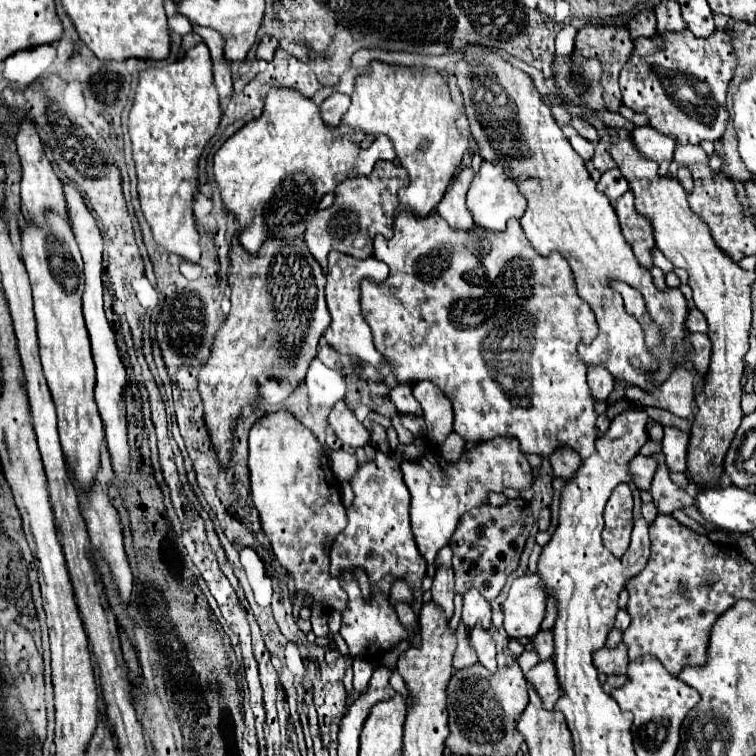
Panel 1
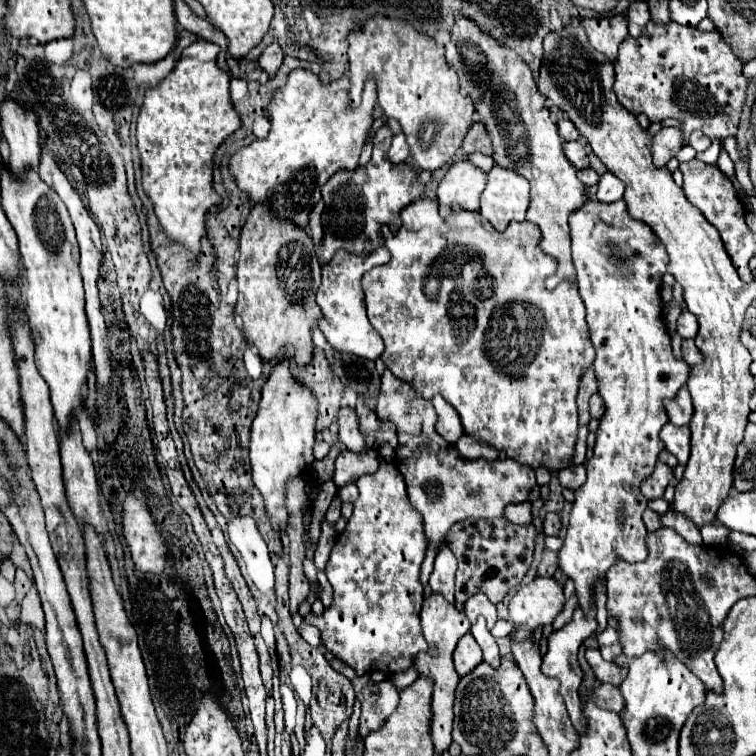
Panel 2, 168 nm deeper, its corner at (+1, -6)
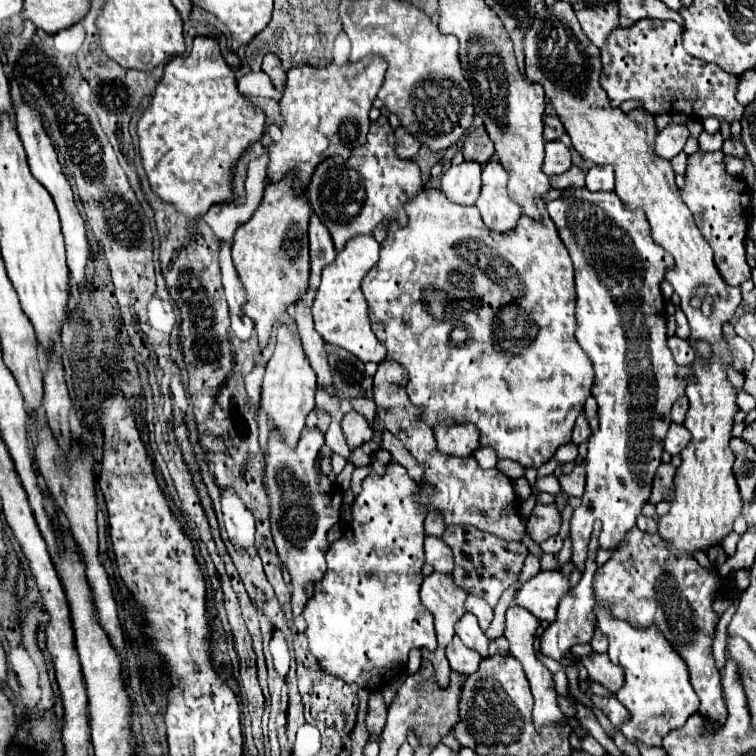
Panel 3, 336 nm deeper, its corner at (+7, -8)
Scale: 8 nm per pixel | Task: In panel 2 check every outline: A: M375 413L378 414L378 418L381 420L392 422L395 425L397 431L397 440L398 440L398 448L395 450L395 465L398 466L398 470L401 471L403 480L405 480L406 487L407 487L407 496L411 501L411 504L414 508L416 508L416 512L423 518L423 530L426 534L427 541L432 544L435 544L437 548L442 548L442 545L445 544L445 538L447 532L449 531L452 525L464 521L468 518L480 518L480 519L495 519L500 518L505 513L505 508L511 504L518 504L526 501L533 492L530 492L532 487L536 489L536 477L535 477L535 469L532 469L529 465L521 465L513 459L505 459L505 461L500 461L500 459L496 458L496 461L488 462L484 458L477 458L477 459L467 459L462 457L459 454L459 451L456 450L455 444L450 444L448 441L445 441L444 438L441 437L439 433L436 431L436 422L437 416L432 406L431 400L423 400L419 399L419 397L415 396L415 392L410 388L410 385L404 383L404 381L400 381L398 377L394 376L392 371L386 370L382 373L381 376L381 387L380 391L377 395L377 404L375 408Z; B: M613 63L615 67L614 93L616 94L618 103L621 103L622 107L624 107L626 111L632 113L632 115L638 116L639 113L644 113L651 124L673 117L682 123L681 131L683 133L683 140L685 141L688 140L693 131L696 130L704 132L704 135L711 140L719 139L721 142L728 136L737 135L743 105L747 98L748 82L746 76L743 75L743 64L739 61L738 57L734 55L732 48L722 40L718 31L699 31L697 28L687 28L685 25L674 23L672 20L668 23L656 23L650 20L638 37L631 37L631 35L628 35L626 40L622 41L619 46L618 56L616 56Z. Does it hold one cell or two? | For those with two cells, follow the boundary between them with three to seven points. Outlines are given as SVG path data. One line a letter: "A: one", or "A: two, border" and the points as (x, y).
A: one
B: one

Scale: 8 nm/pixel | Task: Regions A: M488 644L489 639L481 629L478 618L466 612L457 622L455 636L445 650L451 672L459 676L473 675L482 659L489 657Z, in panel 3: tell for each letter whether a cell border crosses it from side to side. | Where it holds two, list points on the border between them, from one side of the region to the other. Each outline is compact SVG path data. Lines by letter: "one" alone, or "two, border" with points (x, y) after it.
A: two, border (455, 635), (469, 648), (476, 650), (483, 657)

